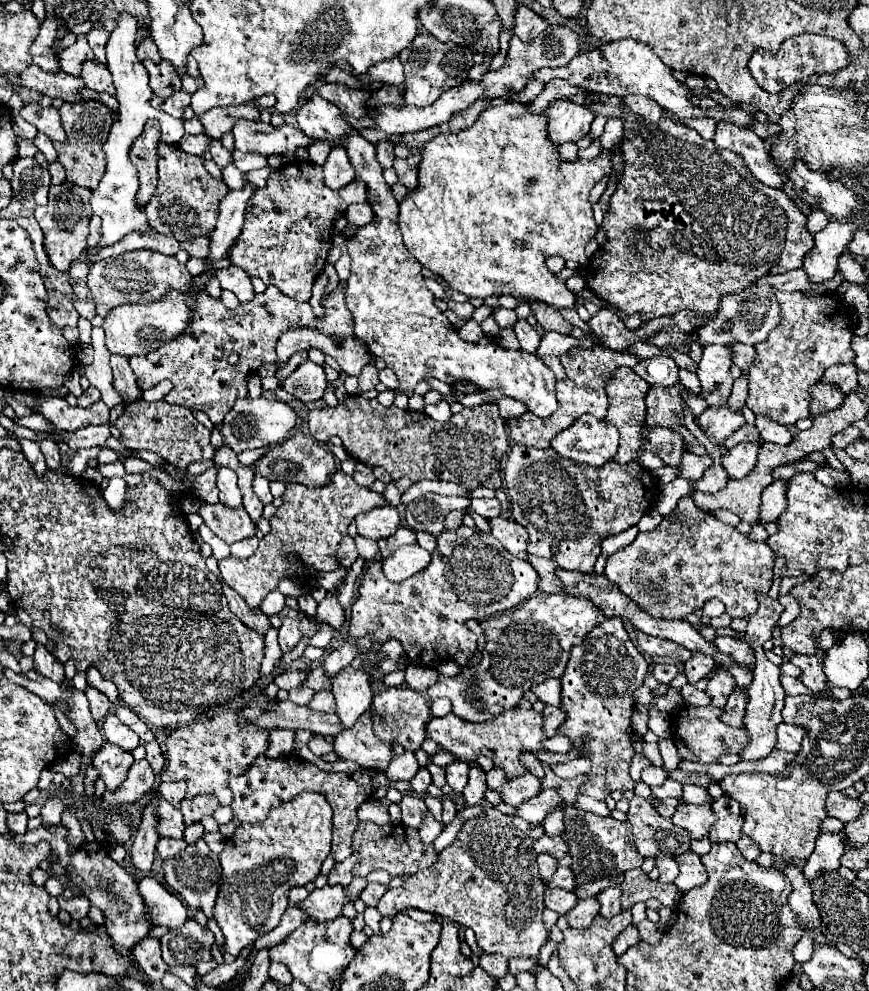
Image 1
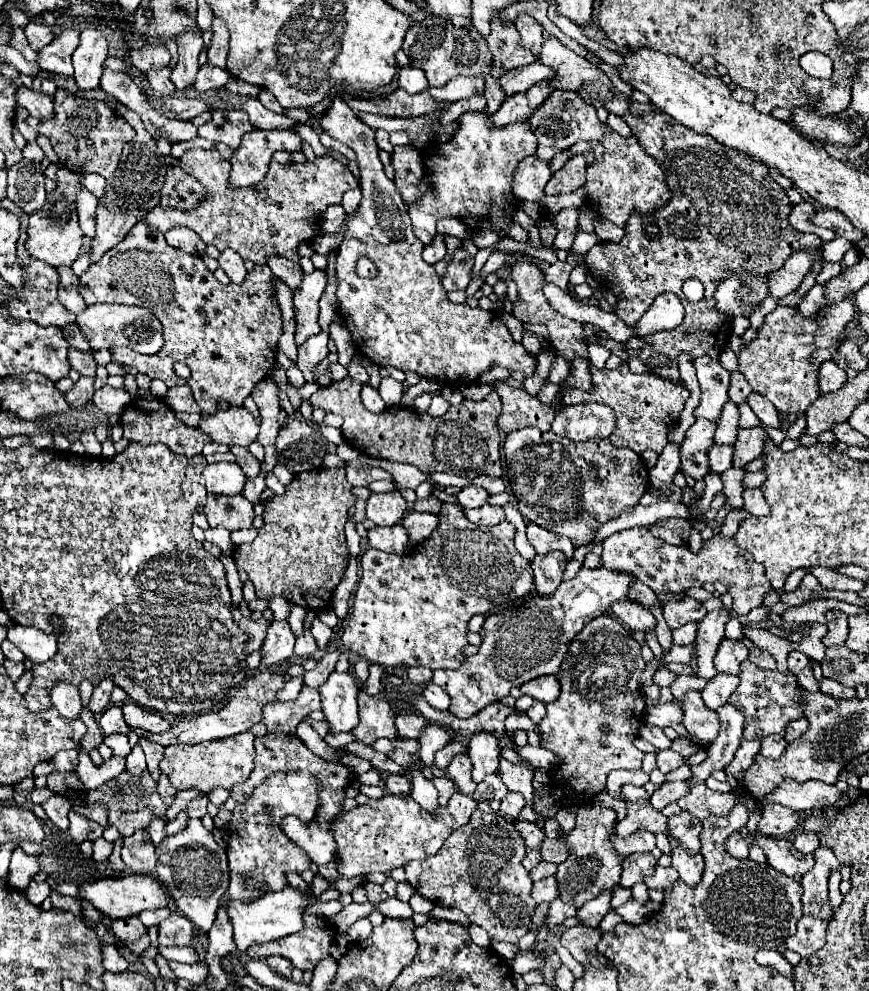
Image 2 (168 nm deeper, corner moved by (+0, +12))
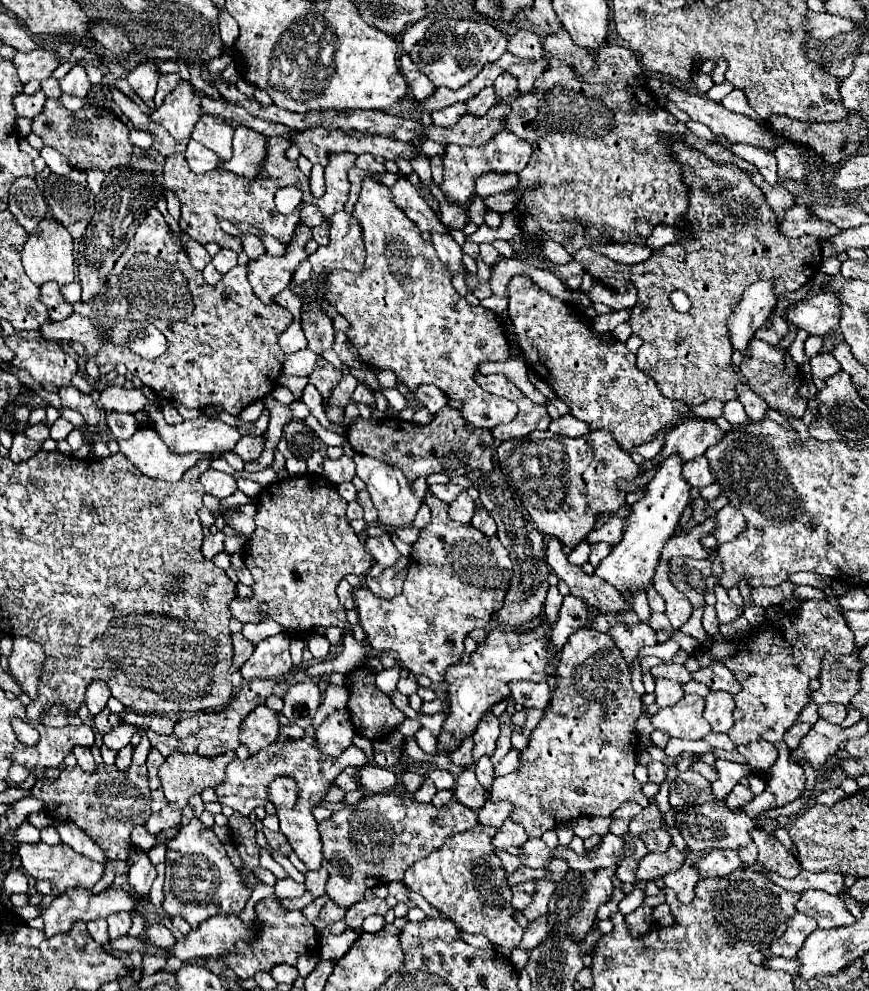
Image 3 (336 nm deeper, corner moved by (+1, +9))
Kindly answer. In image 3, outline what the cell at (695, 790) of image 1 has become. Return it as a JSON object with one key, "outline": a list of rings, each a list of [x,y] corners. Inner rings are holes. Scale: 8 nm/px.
{"outline":[[[737,783],[735,789],[731,791],[729,799],[727,799],[727,807],[731,811],[741,811],[751,799],[753,799],[753,793],[749,791],[749,787],[745,787],[743,783]]]}

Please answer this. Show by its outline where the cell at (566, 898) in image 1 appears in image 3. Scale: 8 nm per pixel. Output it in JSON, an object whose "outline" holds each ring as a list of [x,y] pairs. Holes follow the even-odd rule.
{"outline":[[[525,881],[525,883],[513,885],[513,887],[511,887],[511,893],[513,893],[513,907],[517,907],[517,909],[527,907],[529,901],[531,901],[533,891],[535,891],[535,883],[533,883],[533,881]]]}

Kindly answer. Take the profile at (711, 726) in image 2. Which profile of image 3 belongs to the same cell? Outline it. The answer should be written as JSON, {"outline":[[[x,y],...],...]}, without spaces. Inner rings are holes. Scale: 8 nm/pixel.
{"outline":[[[685,695],[675,705],[659,709],[651,723],[655,729],[667,731],[679,739],[701,739],[711,733],[709,723],[703,719],[705,701],[699,695]]]}

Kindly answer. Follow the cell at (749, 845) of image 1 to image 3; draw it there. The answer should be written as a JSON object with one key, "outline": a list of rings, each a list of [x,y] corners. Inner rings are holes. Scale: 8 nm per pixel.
{"outline":[[[721,849],[721,851],[711,851],[705,857],[697,859],[693,863],[697,869],[699,877],[727,877],[731,871],[741,867],[741,859],[735,849]]]}

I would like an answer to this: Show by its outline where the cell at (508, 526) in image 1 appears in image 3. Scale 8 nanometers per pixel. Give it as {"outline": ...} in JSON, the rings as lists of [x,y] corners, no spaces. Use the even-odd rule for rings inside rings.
{"outline":[[[551,539],[547,543],[547,563],[553,569],[553,573],[565,581],[571,589],[571,595],[583,599],[587,605],[599,609],[601,613],[621,613],[627,611],[627,601],[623,595],[603,581],[597,575],[585,575],[581,567],[575,567],[567,561],[567,557],[561,551],[563,543],[559,539]]]}

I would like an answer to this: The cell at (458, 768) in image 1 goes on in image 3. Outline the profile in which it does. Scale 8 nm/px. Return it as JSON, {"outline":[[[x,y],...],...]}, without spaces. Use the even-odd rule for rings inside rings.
{"outline":[[[471,767],[463,769],[463,773],[457,777],[455,783],[455,797],[459,803],[463,803],[465,807],[479,811],[483,807],[483,803],[487,801],[487,791],[485,787],[477,781],[475,773]]]}

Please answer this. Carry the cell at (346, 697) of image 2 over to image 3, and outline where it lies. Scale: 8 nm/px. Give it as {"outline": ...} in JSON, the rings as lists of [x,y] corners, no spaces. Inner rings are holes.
{"outline":[[[345,709],[335,711],[315,729],[315,747],[319,753],[327,757],[339,757],[351,745],[355,731],[347,723],[345,713]]]}

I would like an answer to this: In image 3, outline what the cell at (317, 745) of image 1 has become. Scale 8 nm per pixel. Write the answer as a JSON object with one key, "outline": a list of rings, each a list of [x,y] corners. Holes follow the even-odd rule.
{"outline":[[[407,771],[407,773],[403,775],[403,783],[405,783],[405,787],[407,787],[407,791],[409,791],[409,793],[415,793],[415,791],[425,783],[425,777],[423,777],[423,775],[419,775],[419,773]]]}

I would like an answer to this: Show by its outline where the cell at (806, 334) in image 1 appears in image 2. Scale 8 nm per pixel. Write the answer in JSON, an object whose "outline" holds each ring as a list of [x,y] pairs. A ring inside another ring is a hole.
{"outline":[[[778,306],[768,316],[764,316],[756,338],[738,356],[738,370],[744,374],[754,392],[768,398],[778,412],[806,412],[806,408],[818,398],[820,368],[810,364],[812,354],[818,350],[814,344],[818,332],[816,316],[806,318],[798,308]]]}

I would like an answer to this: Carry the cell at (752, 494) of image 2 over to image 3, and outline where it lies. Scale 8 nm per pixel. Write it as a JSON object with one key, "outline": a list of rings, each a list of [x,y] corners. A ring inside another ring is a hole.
{"outline":[[[725,505],[715,515],[715,519],[717,519],[717,527],[713,529],[713,537],[717,539],[717,545],[723,545],[725,541],[733,541],[745,529],[743,515],[735,511],[735,507],[731,505]]]}

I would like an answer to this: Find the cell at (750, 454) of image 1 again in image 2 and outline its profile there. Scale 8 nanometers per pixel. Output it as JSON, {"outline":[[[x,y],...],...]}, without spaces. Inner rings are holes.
{"outline":[[[714,444],[714,448],[708,452],[708,458],[710,458],[710,470],[714,474],[722,474],[728,468],[732,468],[734,446],[718,446],[718,444]]]}

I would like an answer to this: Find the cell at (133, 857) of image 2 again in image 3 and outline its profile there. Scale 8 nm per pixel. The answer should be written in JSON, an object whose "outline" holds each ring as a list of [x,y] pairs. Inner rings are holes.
{"outline":[[[131,849],[131,855],[127,861],[129,861],[127,877],[129,877],[131,889],[135,891],[137,899],[149,899],[153,879],[157,877],[155,865],[149,861],[147,853],[141,849]]]}

